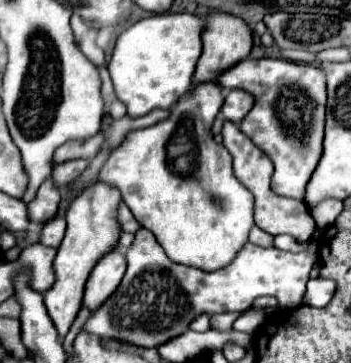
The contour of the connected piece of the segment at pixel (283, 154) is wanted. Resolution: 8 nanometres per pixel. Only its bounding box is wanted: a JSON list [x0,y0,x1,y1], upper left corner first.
[218,59,326,199]

